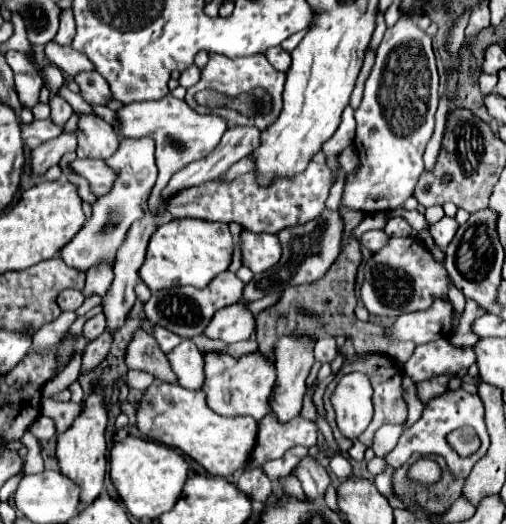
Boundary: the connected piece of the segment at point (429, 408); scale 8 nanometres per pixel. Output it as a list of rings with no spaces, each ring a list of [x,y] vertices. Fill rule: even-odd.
[[[458,389],[458,391],[446,391],[444,395],[430,399],[428,405],[426,405],[426,409],[424,409],[424,413],[422,413],[422,417],[420,417],[420,421],[416,421],[408,431],[402,433],[398,445],[396,445],[384,459],[386,459],[388,465],[392,465],[394,469],[398,469],[398,467],[402,467],[406,461],[410,461],[412,457],[436,453],[436,455],[442,455],[442,457],[446,459],[446,463],[448,463],[448,467],[450,467],[450,471],[452,471],[454,475],[458,475],[458,477],[468,477],[468,475],[470,475],[470,469],[476,465],[476,461],[480,461],[480,459],[486,455],[488,447],[490,447],[490,437],[488,437],[488,433],[486,433],[486,425],[484,425],[484,405],[482,405],[480,397],[478,397],[478,395],[470,395],[470,393],[466,393],[464,389]],[[464,425],[474,427],[476,433],[478,433],[478,437],[480,437],[480,441],[482,441],[480,449],[478,449],[474,455],[466,457],[466,459],[462,459],[462,457],[448,445],[448,441],[446,441],[446,435],[448,435],[450,431],[454,431],[454,429],[458,429],[458,427],[464,427]]]

